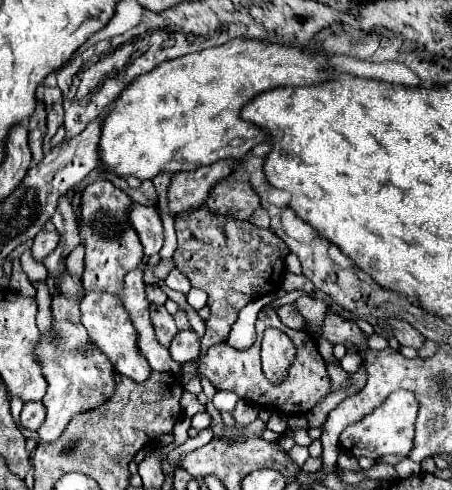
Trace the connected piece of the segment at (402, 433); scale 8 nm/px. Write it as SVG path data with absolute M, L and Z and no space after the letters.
M394 392L388 396L388 400L376 408L372 414L364 416L360 422L348 426L340 434L340 446L352 454L352 456L368 456L372 460L396 454L396 456L408 456L412 450L414 440L414 420L416 420L416 398L410 392Z

